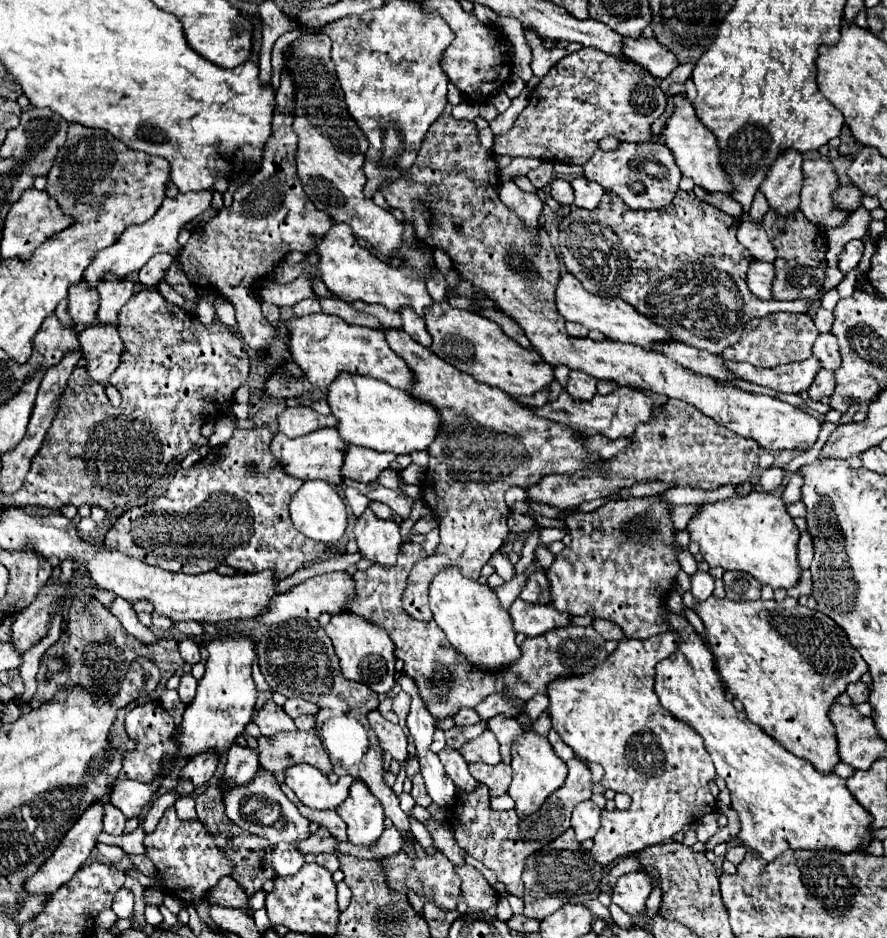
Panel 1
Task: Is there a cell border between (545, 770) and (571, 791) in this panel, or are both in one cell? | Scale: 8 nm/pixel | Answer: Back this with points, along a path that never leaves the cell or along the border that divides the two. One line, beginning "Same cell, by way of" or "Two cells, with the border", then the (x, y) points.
Two cells, with the border (515, 809), (521, 821), (524, 821), (528, 816), (540, 810), (548, 796), (551, 796), (564, 785), (567, 778), (566, 763)

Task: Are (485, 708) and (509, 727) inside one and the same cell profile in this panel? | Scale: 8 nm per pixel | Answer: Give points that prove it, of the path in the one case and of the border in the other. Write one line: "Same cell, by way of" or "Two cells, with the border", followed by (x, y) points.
Two cells, with the border (487, 721), (490, 720), (490, 718), (493, 718), (494, 716), (499, 716), (500, 714), (516, 717)

